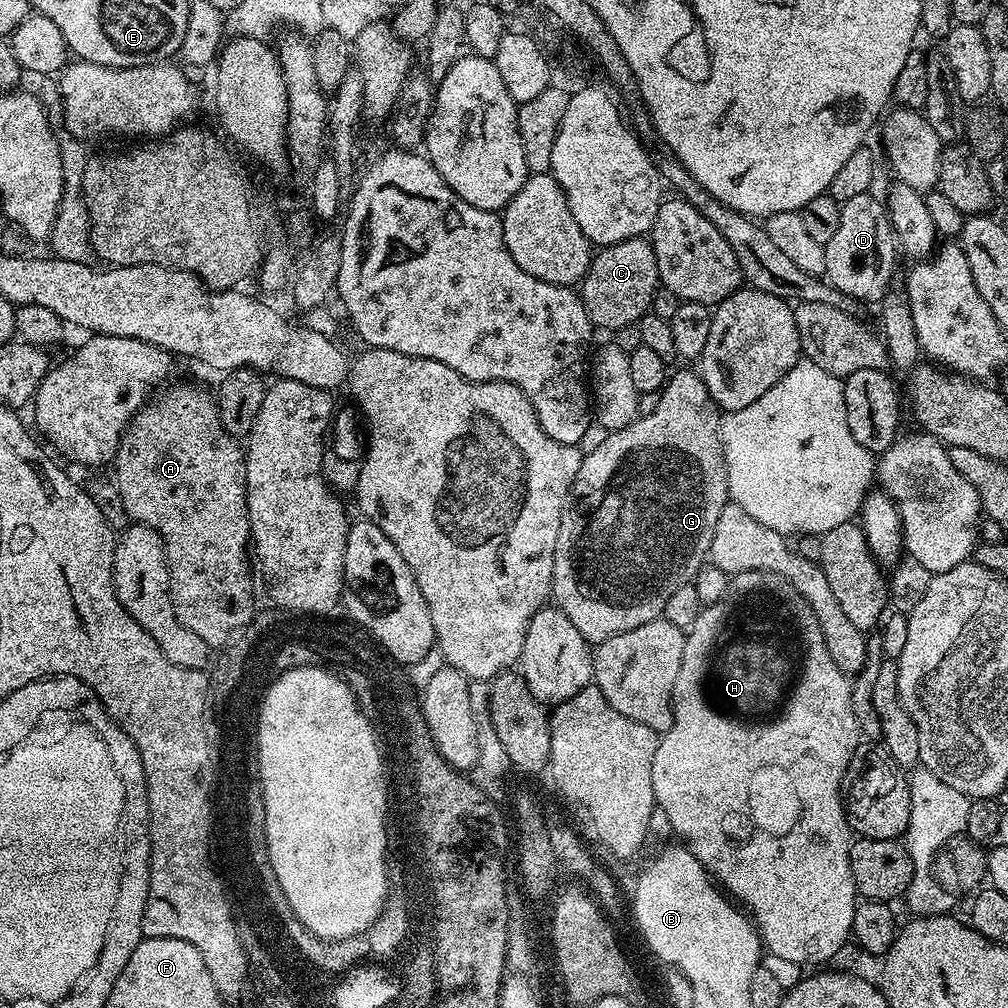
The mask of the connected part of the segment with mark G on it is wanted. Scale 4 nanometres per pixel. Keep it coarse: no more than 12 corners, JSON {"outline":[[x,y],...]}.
{"outline":[[699,371],[584,452],[552,595],[595,646],[663,617],[729,503]]}

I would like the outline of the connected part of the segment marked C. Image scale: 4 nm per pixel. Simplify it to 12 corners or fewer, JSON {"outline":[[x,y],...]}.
{"outline":[[647,239],[605,244],[578,285],[593,329],[639,325],[661,287]]}

